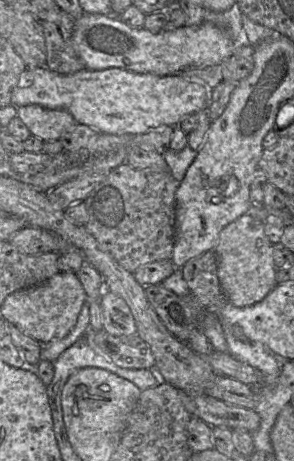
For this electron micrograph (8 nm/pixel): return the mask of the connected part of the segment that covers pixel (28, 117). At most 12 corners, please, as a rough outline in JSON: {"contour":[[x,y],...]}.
{"contour":[[31,104],[18,117],[31,134],[58,141],[77,125],[66,110]]}

